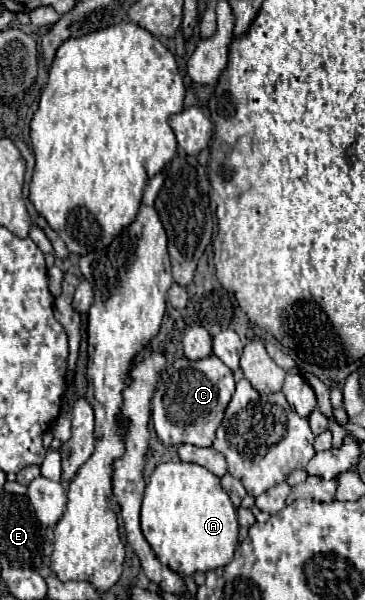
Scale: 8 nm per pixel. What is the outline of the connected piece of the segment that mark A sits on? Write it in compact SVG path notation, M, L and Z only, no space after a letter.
M165 462L153 470L141 506L141 528L159 562L181 576L193 576L195 572L207 572L227 566L233 560L239 532L237 508L221 488L221 480L207 468L187 462Z

